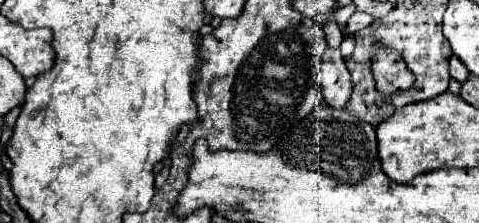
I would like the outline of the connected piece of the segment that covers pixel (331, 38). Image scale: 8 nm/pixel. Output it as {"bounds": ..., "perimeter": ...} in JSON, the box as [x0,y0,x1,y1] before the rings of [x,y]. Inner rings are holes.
{"bounds":[323,20,344,48],"perimeter":[[[331,20],[330,22],[328,21],[324,25],[323,29],[328,46],[332,48],[338,48],[341,45],[344,37],[339,29],[339,24],[337,23],[337,20]]]}

